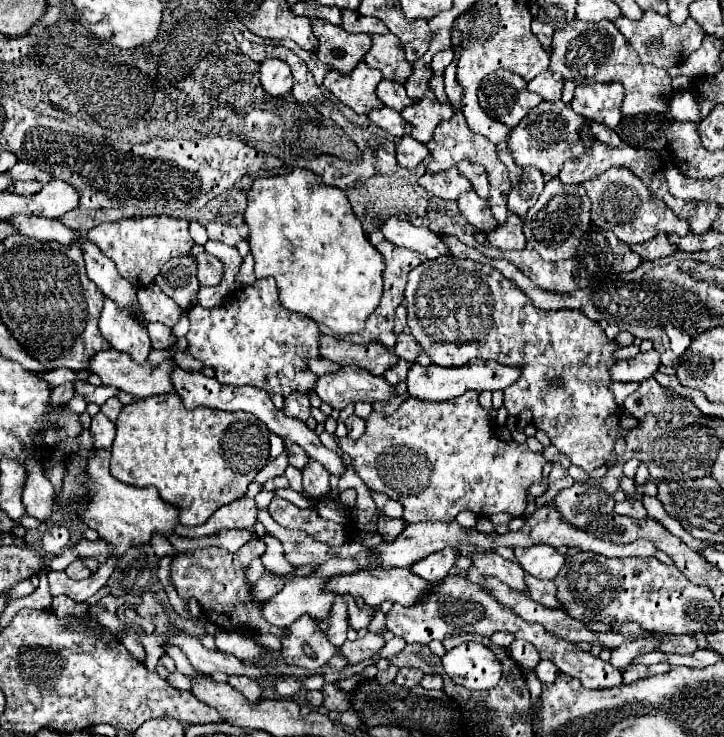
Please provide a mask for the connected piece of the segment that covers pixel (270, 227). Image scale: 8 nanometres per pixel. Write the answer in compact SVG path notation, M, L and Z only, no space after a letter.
M292 170L284 176L258 178L248 190L244 220L250 226L248 244L256 262L256 278L276 278L284 308L328 326L334 334L356 334L364 330L368 316L380 304L384 258L368 242L360 220L354 216L352 206L340 188L326 186L324 180L308 170Z

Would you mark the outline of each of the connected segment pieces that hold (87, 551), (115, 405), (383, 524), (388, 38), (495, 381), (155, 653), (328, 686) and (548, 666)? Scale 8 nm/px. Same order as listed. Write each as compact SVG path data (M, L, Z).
M86 538L80 540L80 552L78 554L80 554L80 558L96 558L96 562L100 562L100 564L110 556L106 542L90 542Z
M108 398L108 400L100 406L100 412L102 412L104 416L108 416L110 420L116 420L118 414L120 414L120 408L122 408L122 404L120 404L118 398Z
M380 516L378 519L378 532L382 536L390 536L390 538L394 538L391 536L389 532L395 532L395 536L398 536L400 532L402 532L402 528L406 526L406 522L402 520L402 518L394 519L389 518L387 516Z
M392 32L388 34L374 34L372 48L364 56L364 62L370 68L376 68L384 74L384 78L404 84L412 74L412 64L404 58L404 48Z
M472 360L464 366L458 366L458 368L442 368L442 366L436 366L436 364L430 364L428 368L426 366L420 366L418 362L412 362L410 368L408 368L408 376L406 376L406 386L408 386L408 394L414 396L414 398L420 398L420 400L452 400L460 394L464 394L466 390L502 390L510 384L514 384L520 376L520 370L518 368L512 368L512 366L504 366L504 364L498 364L498 362L492 362L492 360Z
M140 634L140 642L146 650L146 668L148 670L156 670L158 658L164 654L162 646L167 644L167 636L154 636L154 634Z
M326 682L324 688L324 706L328 710L338 710L338 712L344 712L350 708L350 702L348 702L348 696L344 692L340 692L340 688L336 688L336 682Z
M540 660L538 666L534 668L534 674L536 674L542 682L554 682L554 678L556 678L556 674L558 674L558 668L556 668L552 662L548 662L548 660Z

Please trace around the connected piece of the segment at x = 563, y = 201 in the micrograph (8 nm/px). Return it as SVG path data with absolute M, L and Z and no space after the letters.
M558 178L546 182L538 202L524 218L524 234L528 248L534 248L546 262L568 260L576 254L582 234L590 226L590 200L582 186L566 186Z

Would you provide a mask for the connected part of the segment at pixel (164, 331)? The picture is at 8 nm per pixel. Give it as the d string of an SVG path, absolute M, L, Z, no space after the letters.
M148 324L146 328L148 328L150 340L152 340L152 348L162 350L162 348L170 348L176 342L176 338L172 336L170 328L164 326L164 324Z

